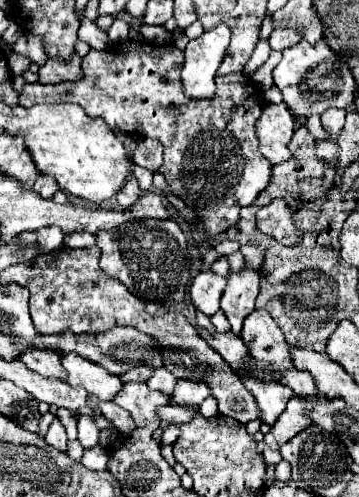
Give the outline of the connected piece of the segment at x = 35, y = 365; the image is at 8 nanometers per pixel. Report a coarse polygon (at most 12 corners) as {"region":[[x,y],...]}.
{"region":[[33,347],[19,359],[43,377],[63,379],[59,351]]}

